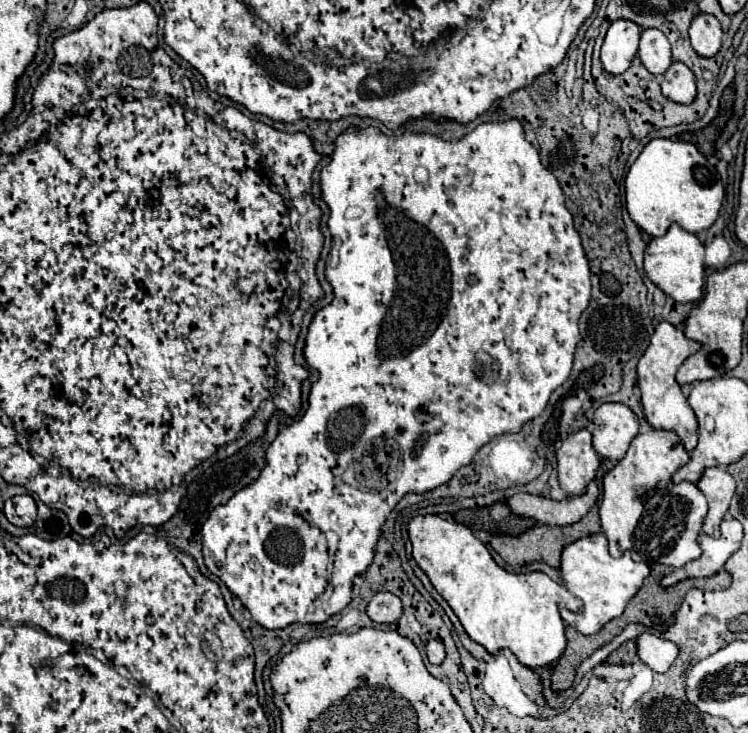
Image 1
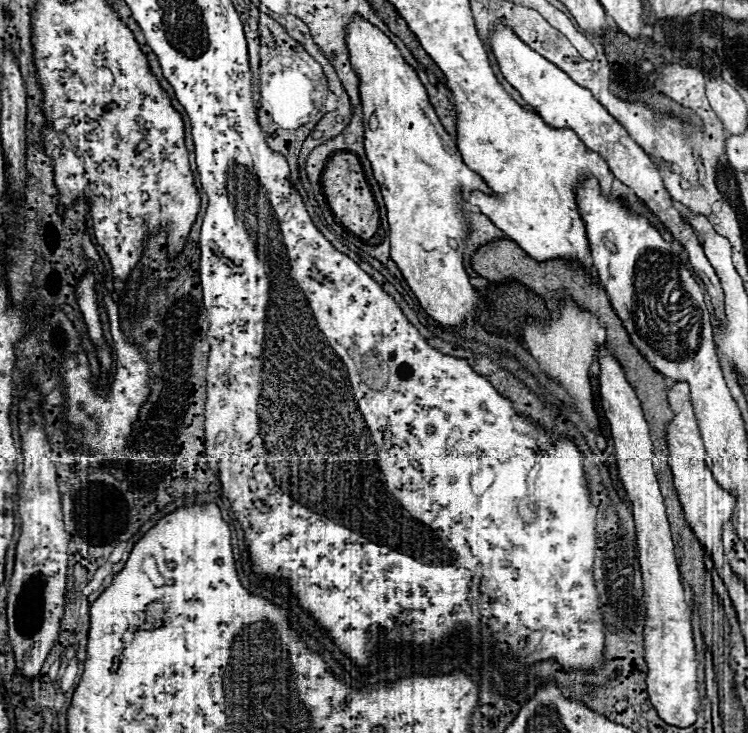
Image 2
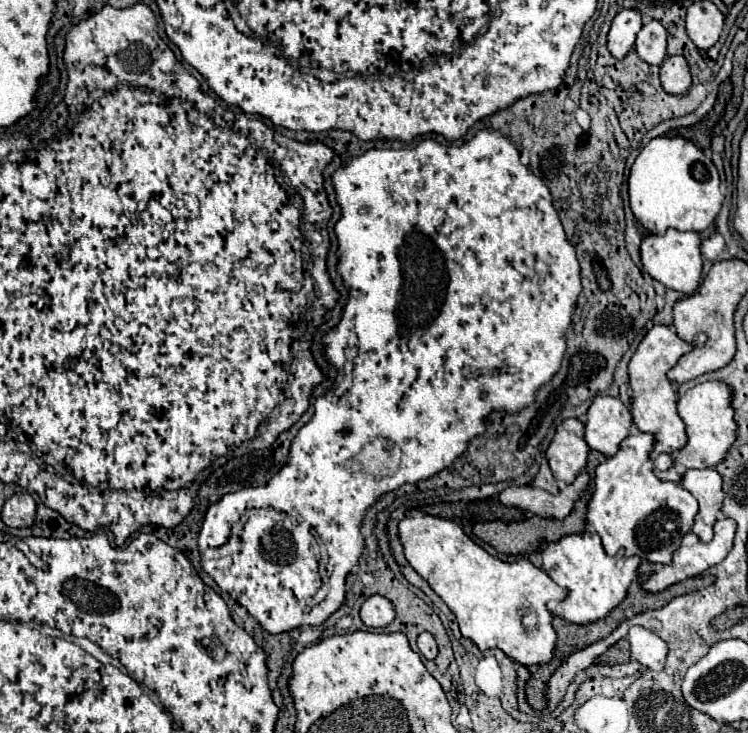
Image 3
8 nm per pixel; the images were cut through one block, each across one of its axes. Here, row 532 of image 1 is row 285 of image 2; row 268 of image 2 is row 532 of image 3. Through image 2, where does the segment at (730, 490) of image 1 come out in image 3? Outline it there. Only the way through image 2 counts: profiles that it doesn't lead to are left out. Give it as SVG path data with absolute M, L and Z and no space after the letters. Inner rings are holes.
M702 468L702 470L690 470L686 472L684 480L680 482L692 496L700 502L698 516L694 520L692 532L702 540L710 542L714 532L712 526L716 522L716 514L722 508L724 490L722 490L722 476L716 472L716 468Z

